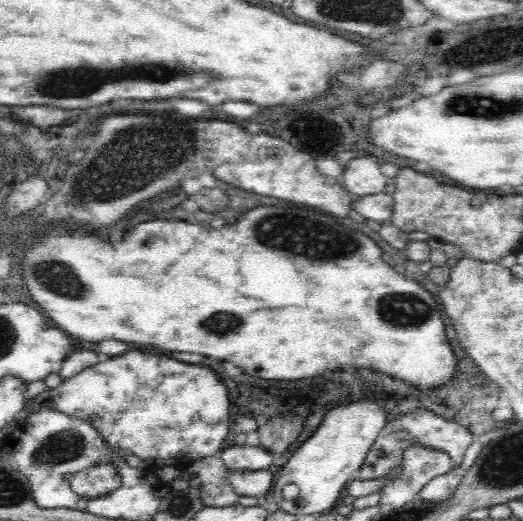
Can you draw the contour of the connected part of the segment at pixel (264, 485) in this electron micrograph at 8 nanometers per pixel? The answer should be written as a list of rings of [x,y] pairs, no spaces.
[[[270,470],[256,472],[229,472],[234,492],[240,497],[254,497],[262,501],[272,487],[273,474]]]

